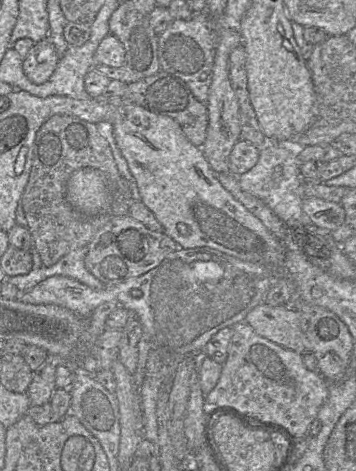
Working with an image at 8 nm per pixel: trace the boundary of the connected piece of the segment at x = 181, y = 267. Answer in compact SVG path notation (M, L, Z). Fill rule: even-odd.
M209 247L179 248L144 275L112 287L94 290L74 279L52 276L21 293L19 300L34 305L57 305L84 319L89 318L97 306L117 302L139 320L149 341L145 376L139 389L144 437L156 444L156 403L161 391L169 393L179 364L188 356L202 353L219 330L243 322L253 308L262 304L276 282L276 270ZM132 290L140 290L141 297L131 296Z

